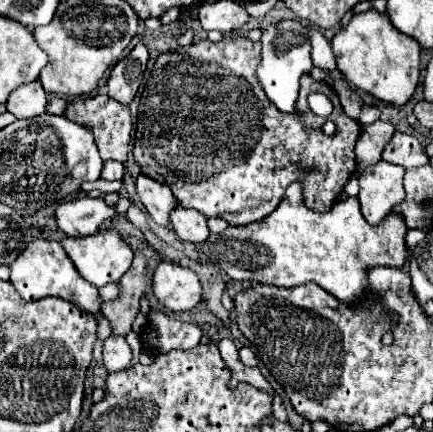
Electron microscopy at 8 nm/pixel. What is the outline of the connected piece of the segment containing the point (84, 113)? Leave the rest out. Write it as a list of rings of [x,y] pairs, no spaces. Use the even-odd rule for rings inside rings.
[[[103,93],[103,95],[83,97],[83,99],[69,103],[63,115],[93,131],[95,143],[97,143],[97,149],[99,149],[99,155],[101,155],[103,161],[109,161],[109,159],[115,159],[115,161],[121,161],[121,163],[127,161],[128,154],[131,151],[133,121],[130,110],[125,105],[117,103],[115,99],[111,99],[109,95]]]

